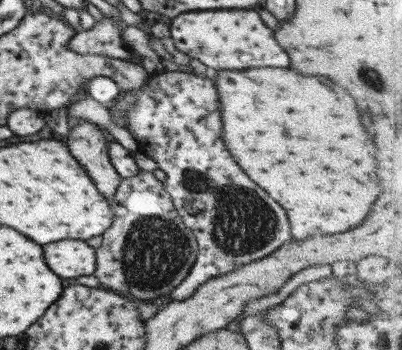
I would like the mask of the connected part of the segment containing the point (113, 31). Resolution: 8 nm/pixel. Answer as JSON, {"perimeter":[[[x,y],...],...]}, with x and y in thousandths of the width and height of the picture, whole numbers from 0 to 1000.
{"perimeter":[[[259,46],[231,80],[189,94],[172,120],[172,143],[201,157],[251,157],[351,186],[353,163],[303,129],[301,91],[296,66]]]}

